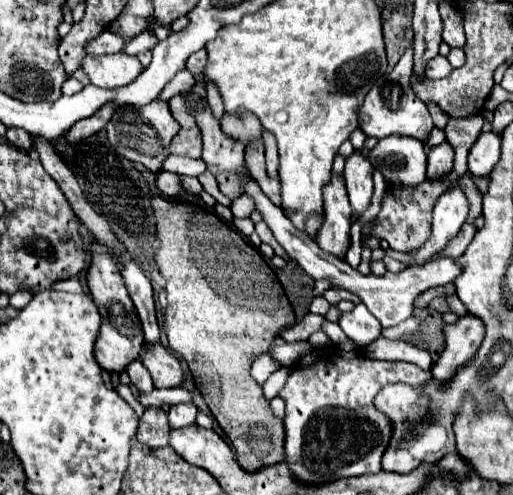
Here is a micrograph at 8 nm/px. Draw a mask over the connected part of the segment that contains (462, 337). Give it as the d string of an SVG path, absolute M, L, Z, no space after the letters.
M466 314L458 320L458 324L444 326L446 347L432 366L432 376L438 382L450 382L458 368L468 364L484 338L484 324L472 314Z

